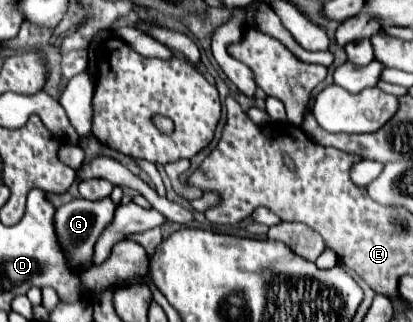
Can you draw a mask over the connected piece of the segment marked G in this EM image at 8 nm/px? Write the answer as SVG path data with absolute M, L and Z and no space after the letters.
M76 198L64 206L60 206L56 210L56 230L58 230L58 238L62 242L62 248L68 252L70 256L70 264L74 268L78 266L86 266L92 260L94 254L94 246L100 238L100 234L112 224L114 220L114 212L116 212L116 204L112 202L112 198L102 198L102 200L84 200L84 198Z

